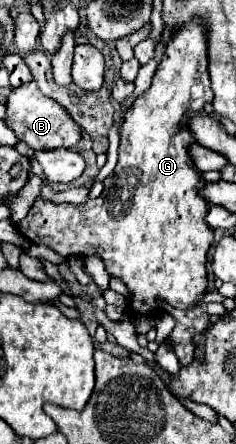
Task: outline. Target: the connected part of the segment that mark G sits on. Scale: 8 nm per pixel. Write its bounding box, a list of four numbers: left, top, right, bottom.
[17,21,213,317]

